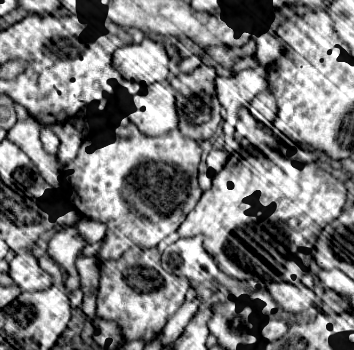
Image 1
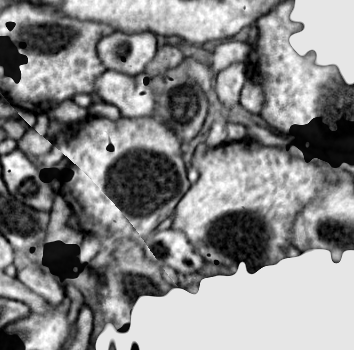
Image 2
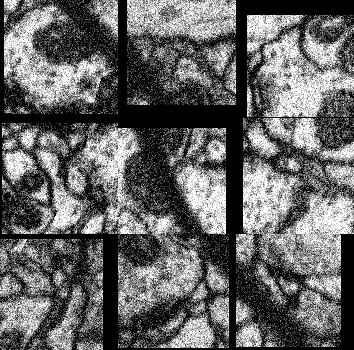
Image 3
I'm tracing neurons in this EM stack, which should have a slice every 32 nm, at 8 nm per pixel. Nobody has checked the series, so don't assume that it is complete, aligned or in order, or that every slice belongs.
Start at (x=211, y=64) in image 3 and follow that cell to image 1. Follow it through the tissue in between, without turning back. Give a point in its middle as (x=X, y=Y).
(x=244, y=63)

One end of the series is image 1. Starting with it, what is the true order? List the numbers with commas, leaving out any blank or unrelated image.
1, 2, 3

